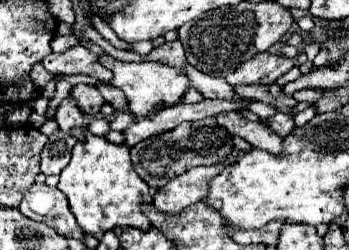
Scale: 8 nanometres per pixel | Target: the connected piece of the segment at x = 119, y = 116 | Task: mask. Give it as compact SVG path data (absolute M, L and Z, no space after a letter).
M118 111L114 115L114 121L110 121L110 127L118 129L118 131L124 131L124 129L128 129L134 123L136 123L136 115L134 113L130 113L130 111Z

